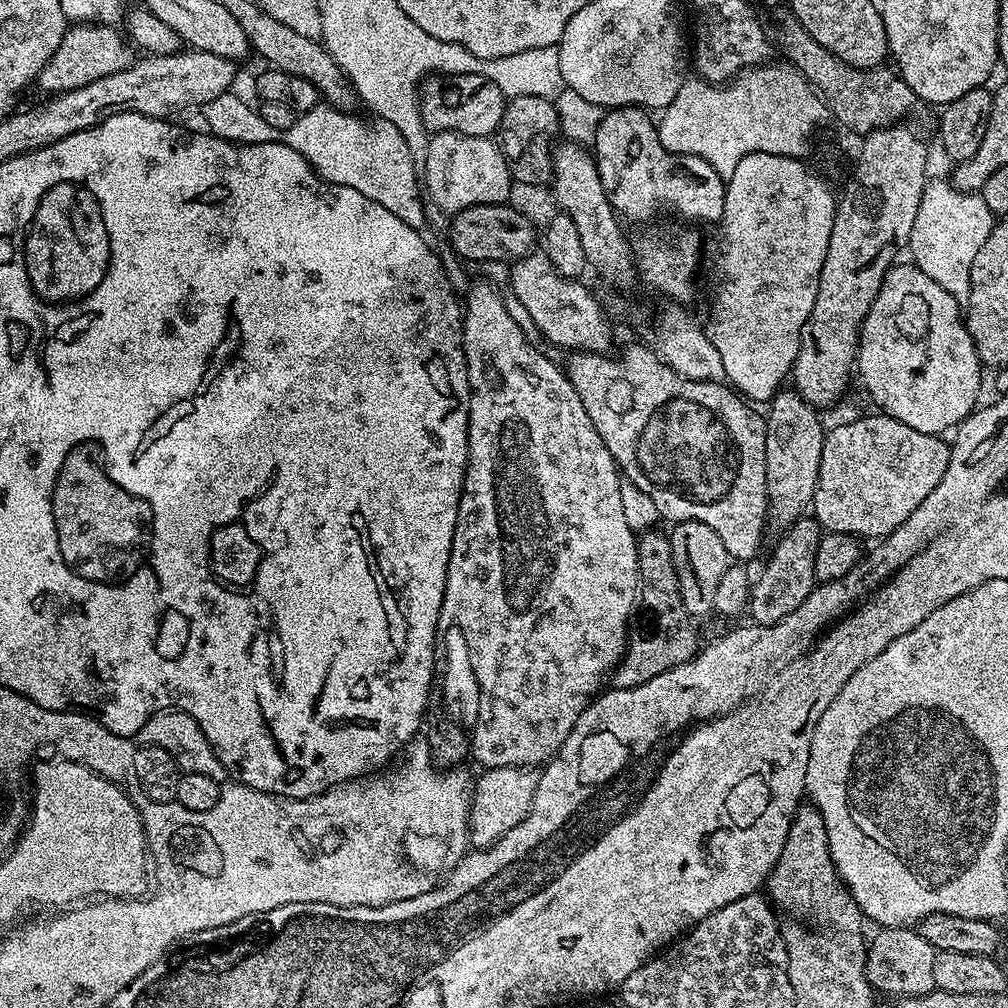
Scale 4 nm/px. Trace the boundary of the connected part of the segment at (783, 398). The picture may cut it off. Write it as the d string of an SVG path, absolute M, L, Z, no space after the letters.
M781 390L767 405L764 429L766 430L766 494L768 519L779 530L786 530L794 521L805 515L818 486L818 470L822 462L822 446L826 435L820 425L821 413L808 404L794 390Z

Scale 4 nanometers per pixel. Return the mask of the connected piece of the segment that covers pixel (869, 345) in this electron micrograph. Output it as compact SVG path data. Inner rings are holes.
M911 262L897 263L889 268L888 273L884 275L884 281L878 290L878 298L874 298L874 306L870 306L870 314L866 314L864 324L860 327L860 342L856 350L855 367L858 369L858 376L860 372L860 380L864 383L869 398L880 407L877 409L883 415L894 418L898 422L906 422L906 426L914 426L914 430L922 430L922 434L939 436L947 433L947 428L949 430L955 429L974 411L978 404L976 399L980 396L980 371L982 371L982 365L980 355L977 354L974 342L968 333L965 317L962 315L961 301L954 299L950 294L946 294L946 290L942 290L942 286L938 286L938 282L926 278L926 274L922 274L922 270Z

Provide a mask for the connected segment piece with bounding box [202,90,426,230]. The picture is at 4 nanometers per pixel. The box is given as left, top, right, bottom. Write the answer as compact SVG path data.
M235 91L223 92L209 104L203 105L204 120L207 131L213 136L228 140L231 144L285 144L290 150L298 150L302 158L308 160L308 165L320 175L323 180L329 180L338 186L350 186L358 190L358 194L366 194L370 202L378 202L378 206L386 206L390 214L402 218L406 226L420 230L424 224L425 197L422 195L422 180L414 170L414 158L410 158L410 146L406 146L406 138L398 134L395 126L379 118L373 119L373 124L368 120L359 120L356 114L349 114L341 108L333 108L323 102L316 105L308 112L301 112L296 117L294 126L290 130L274 130L274 126L266 123L266 118L255 107L251 108L240 96L235 96Z

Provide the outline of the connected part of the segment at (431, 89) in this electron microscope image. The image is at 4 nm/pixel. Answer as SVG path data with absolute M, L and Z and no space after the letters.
M478 74L437 75L423 85L420 98L422 122L429 133L457 132L491 137L502 122L506 98L490 78Z

